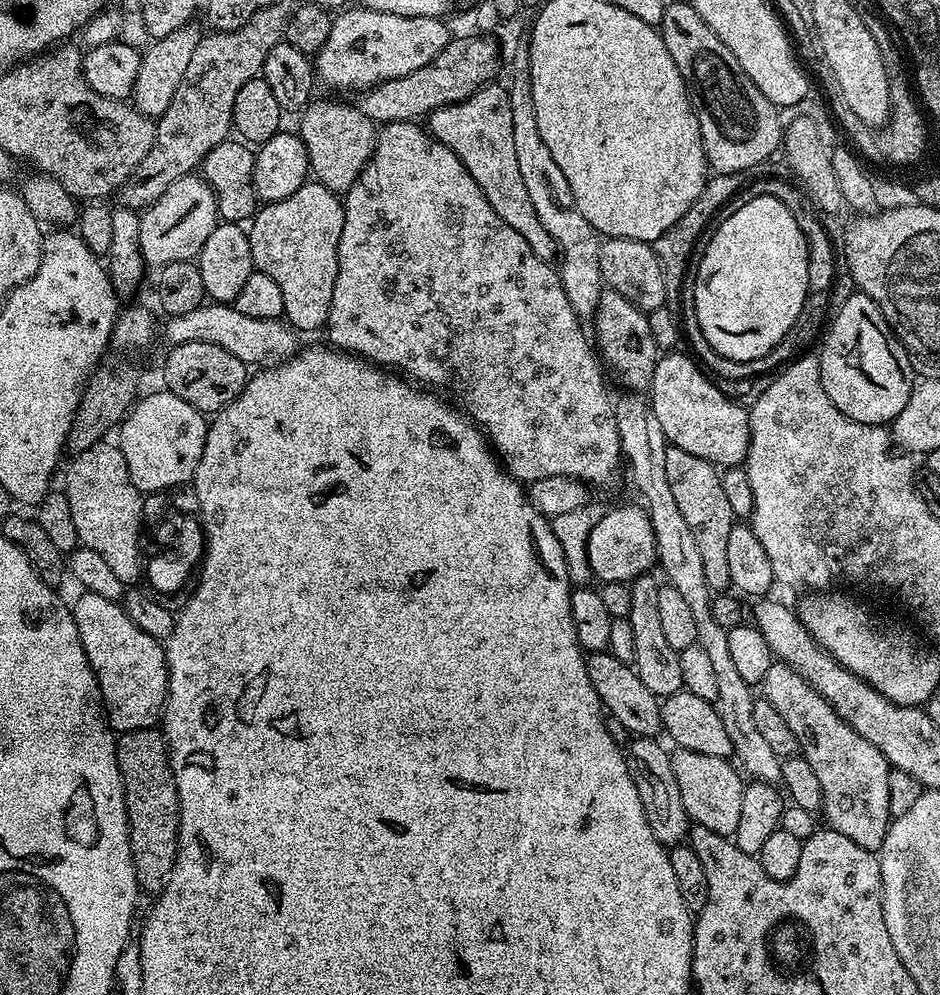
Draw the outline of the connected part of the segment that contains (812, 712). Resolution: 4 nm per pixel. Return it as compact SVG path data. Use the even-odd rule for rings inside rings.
M796 680L794 738L814 770L818 786L822 786L822 816L828 819L825 820L827 827L838 834L846 834L846 838L858 842L858 846L879 853L892 816L890 765L882 750L878 750L874 742L866 742L866 738L851 728L836 713L834 706L830 706L830 702L805 680Z

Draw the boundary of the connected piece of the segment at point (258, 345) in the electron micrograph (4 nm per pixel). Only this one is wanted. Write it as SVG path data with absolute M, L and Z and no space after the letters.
M215 302L200 305L187 314L167 317L162 324L162 336L172 346L186 342L210 342L222 346L222 350L230 350L234 358L249 366L278 364L289 356L295 356L298 351L297 333L283 319L250 318L235 305Z

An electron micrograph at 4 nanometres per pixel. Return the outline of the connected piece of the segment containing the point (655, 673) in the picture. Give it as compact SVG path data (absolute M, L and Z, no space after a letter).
M655 575L640 576L630 584L630 614L626 619L634 629L634 662L638 678L646 685L646 690L658 698L672 696L684 687L682 682L682 662L680 653L670 646L661 625L661 615L658 610L658 594L662 587L661 581L655 580Z

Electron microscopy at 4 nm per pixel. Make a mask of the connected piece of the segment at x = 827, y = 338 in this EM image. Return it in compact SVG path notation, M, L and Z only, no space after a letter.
M856 290L846 299L846 304L831 317L819 348L822 390L826 390L826 398L830 398L846 418L885 426L898 418L913 390L912 363L902 342L892 333L882 310L878 310L869 296Z

